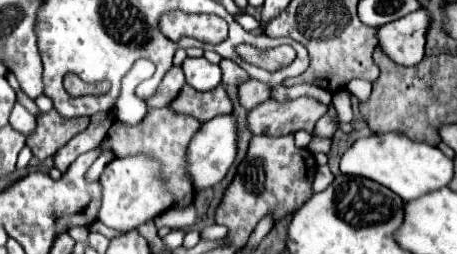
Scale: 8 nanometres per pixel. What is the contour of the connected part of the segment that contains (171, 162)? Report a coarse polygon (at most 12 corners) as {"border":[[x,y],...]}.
{"border":[[153,108],[137,126],[113,122],[117,158],[155,156],[175,206],[195,198],[187,146],[201,122]]}

